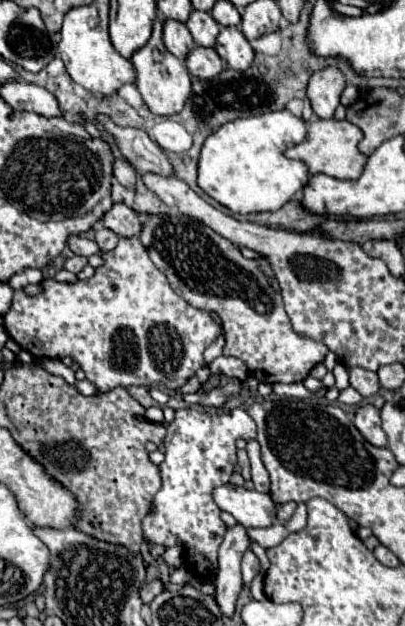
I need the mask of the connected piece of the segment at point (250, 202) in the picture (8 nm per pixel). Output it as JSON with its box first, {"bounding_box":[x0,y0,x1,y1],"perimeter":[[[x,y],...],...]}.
{"bounding_box":[198,110,308,214],"perimeter":[[[288,110],[268,112],[262,116],[250,118],[236,118],[224,126],[220,126],[214,134],[210,134],[200,150],[198,160],[198,186],[212,196],[216,202],[226,206],[236,214],[250,214],[250,212],[270,212],[282,208],[296,192],[304,188],[308,182],[308,168],[300,160],[290,160],[284,156],[282,150],[292,148],[294,144],[306,140],[306,126],[300,118],[290,114]]]}

